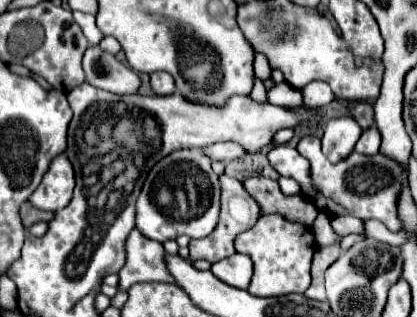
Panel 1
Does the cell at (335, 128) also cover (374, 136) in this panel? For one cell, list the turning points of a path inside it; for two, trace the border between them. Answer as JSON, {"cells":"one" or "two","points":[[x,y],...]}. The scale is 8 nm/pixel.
{"cells":"two","points":[[355,150],[356,143],[358,143],[358,141],[360,140],[363,130]]}

